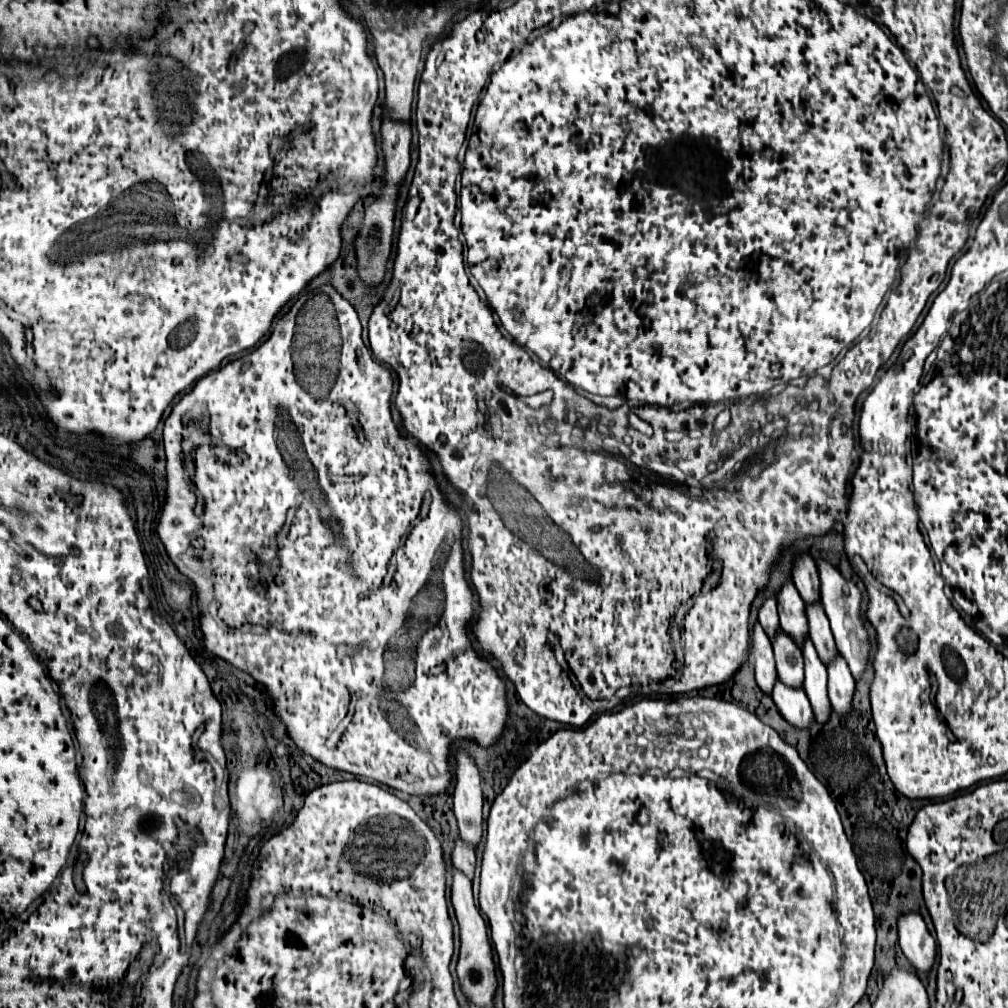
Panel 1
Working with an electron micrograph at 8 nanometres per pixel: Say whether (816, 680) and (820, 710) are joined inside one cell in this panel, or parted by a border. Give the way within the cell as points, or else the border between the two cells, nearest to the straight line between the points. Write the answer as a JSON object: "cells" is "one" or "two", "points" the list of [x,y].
{"cells":"one","points":[[818,695]]}

